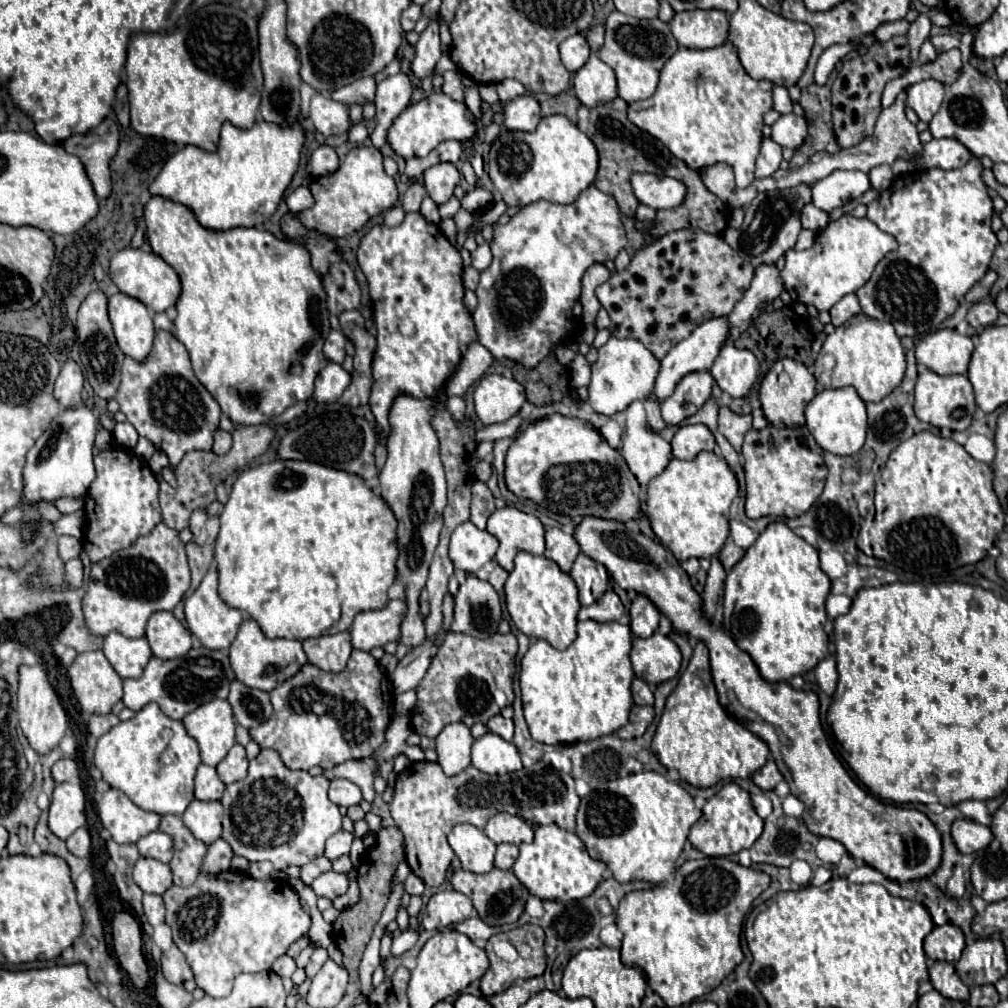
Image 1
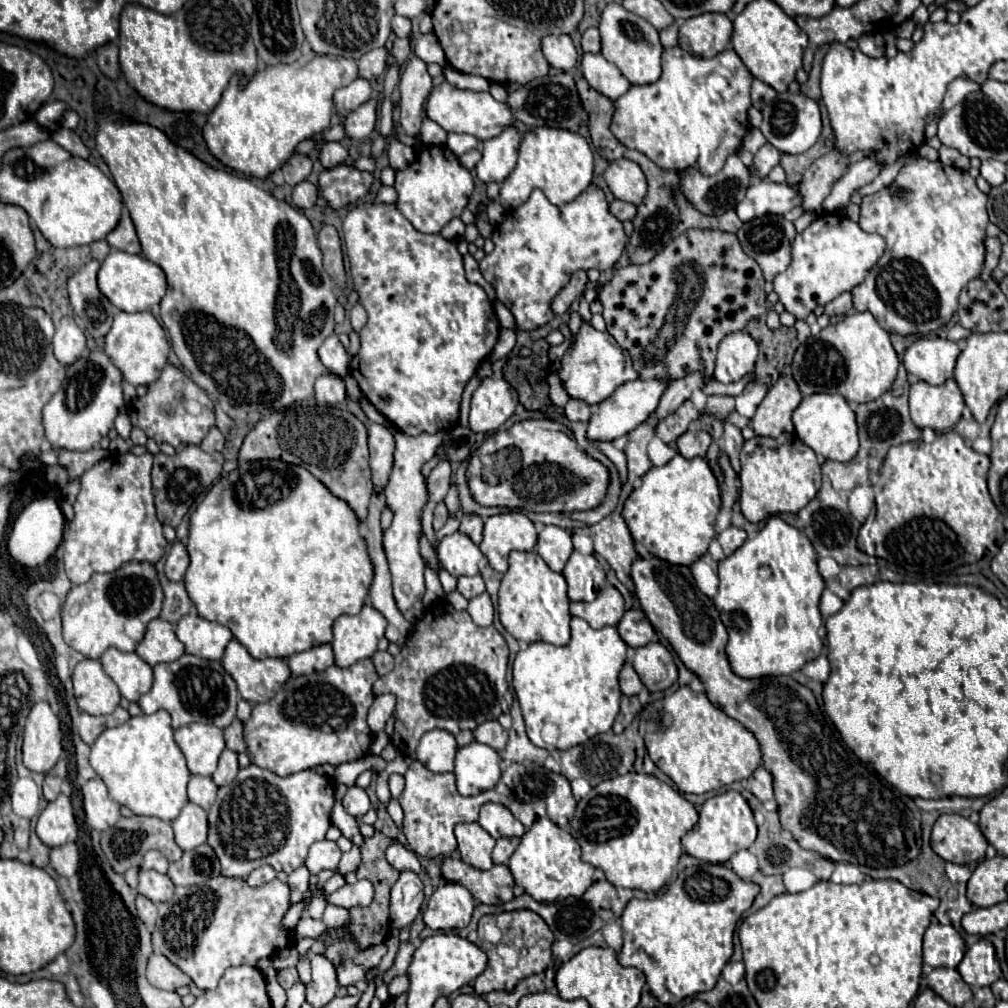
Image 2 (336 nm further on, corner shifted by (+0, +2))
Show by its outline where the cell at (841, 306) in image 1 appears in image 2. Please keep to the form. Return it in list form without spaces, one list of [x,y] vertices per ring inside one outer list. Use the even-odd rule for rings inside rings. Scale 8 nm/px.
[[[841,293],[837,299],[833,299],[831,303],[825,305],[825,315],[829,315],[829,317],[843,317],[851,311],[853,311],[851,293]]]

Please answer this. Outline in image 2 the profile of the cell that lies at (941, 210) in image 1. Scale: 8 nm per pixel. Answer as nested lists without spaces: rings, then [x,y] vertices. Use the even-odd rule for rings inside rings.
[[[917,159],[909,165],[903,165],[899,175],[897,175],[897,193],[891,193],[887,187],[883,187],[881,191],[873,193],[873,195],[865,195],[863,197],[863,203],[861,203],[861,219],[859,219],[859,227],[863,231],[869,231],[869,233],[877,233],[885,239],[887,243],[887,249],[883,253],[883,257],[877,261],[877,265],[869,271],[867,279],[857,285],[851,293],[853,293],[853,307],[857,311],[871,311],[875,321],[889,333],[901,333],[901,335],[929,335],[931,331],[937,331],[939,327],[947,325],[949,319],[953,317],[953,313],[957,311],[957,299],[959,299],[959,293],[961,289],[973,279],[973,277],[979,277],[981,275],[981,269],[983,269],[983,263],[985,263],[985,227],[989,223],[989,217],[987,217],[987,195],[977,187],[975,179],[967,173],[967,171],[961,171],[957,167],[947,167],[943,165],[941,161],[927,161],[927,159]]]

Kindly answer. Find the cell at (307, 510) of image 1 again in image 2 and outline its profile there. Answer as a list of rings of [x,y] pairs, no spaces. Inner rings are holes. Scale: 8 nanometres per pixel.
[[[275,459],[245,463],[239,469],[231,471],[225,479],[219,479],[211,487],[207,497],[201,501],[201,505],[193,511],[189,539],[187,539],[187,551],[189,551],[191,563],[189,563],[189,569],[183,577],[183,581],[185,581],[187,593],[189,593],[191,601],[195,603],[199,615],[207,621],[217,621],[217,623],[229,627],[233,637],[237,641],[241,641],[253,657],[287,659],[293,653],[311,649],[315,645],[329,643],[333,639],[333,631],[331,631],[333,621],[339,615],[357,615],[361,611],[361,607],[369,595],[369,581],[373,581],[373,563],[369,561],[369,551],[367,551],[365,539],[361,537],[359,529],[361,529],[361,521],[357,519],[353,509],[349,509],[349,503],[341,501],[339,497],[333,497],[333,493],[329,493],[329,489],[325,489],[325,485],[321,481],[317,481],[317,477],[313,477],[307,469],[289,465],[285,461],[275,461]]]

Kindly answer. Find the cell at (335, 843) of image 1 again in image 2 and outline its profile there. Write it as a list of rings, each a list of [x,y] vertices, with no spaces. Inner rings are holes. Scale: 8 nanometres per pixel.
[[[323,839],[323,841],[317,841],[311,845],[305,865],[313,875],[317,875],[323,869],[337,869],[339,859],[341,859],[339,845],[335,841]]]

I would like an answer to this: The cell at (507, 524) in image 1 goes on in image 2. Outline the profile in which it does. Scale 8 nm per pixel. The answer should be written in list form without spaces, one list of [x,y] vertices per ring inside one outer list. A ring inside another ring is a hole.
[[[507,511],[485,521],[483,541],[479,549],[489,559],[489,565],[505,573],[511,551],[531,551],[537,543],[535,525],[521,511]]]

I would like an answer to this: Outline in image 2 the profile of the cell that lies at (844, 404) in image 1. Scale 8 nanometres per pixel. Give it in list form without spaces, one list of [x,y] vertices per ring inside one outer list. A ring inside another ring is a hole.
[[[817,393],[803,397],[801,405],[793,411],[793,425],[797,437],[826,460],[851,461],[857,455],[857,421],[855,411],[839,393]]]

